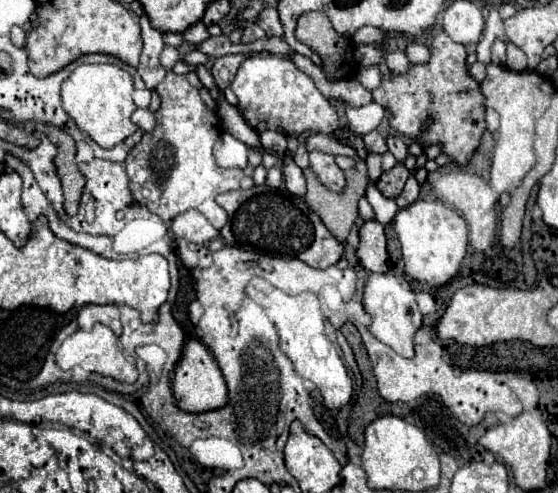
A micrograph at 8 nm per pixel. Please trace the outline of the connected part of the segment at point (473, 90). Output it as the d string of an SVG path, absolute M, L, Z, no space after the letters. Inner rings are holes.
M445 32L437 34L431 44L431 60L411 66L407 74L383 80L381 88L373 90L373 100L391 110L391 128L429 146L441 142L443 150L459 164L465 164L479 146L485 130L485 98L467 74L465 46L453 42ZM435 118L435 124L425 130L425 120Z

